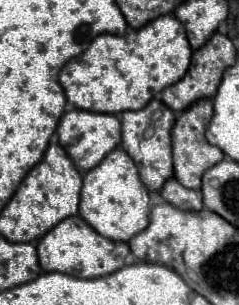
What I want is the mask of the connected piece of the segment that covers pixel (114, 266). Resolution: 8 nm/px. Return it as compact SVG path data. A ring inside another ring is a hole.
M67 217L39 239L37 253L43 271L61 271L61 273L89 279L89 277L103 277L121 269L125 265L125 257L129 255L129 245L123 241L113 243L101 237L79 217Z

